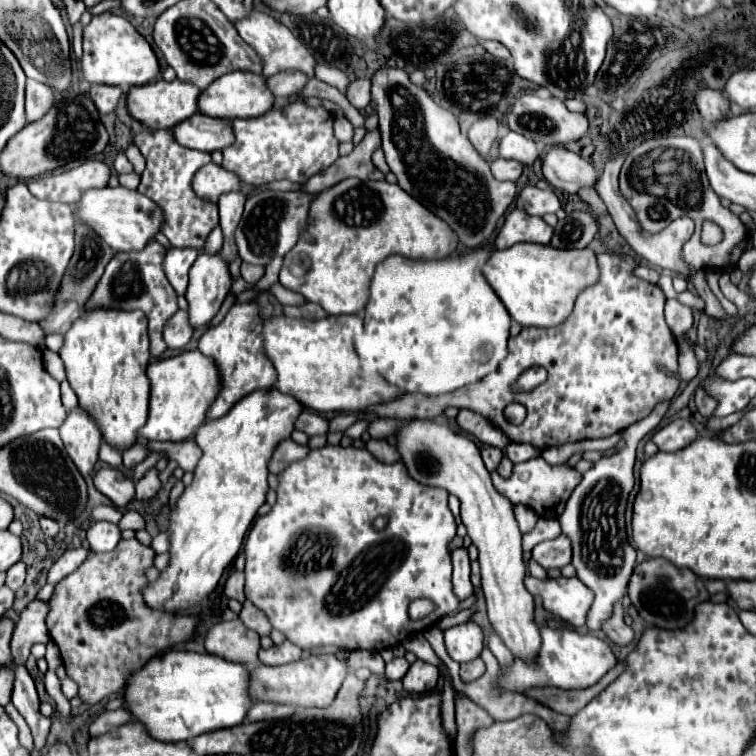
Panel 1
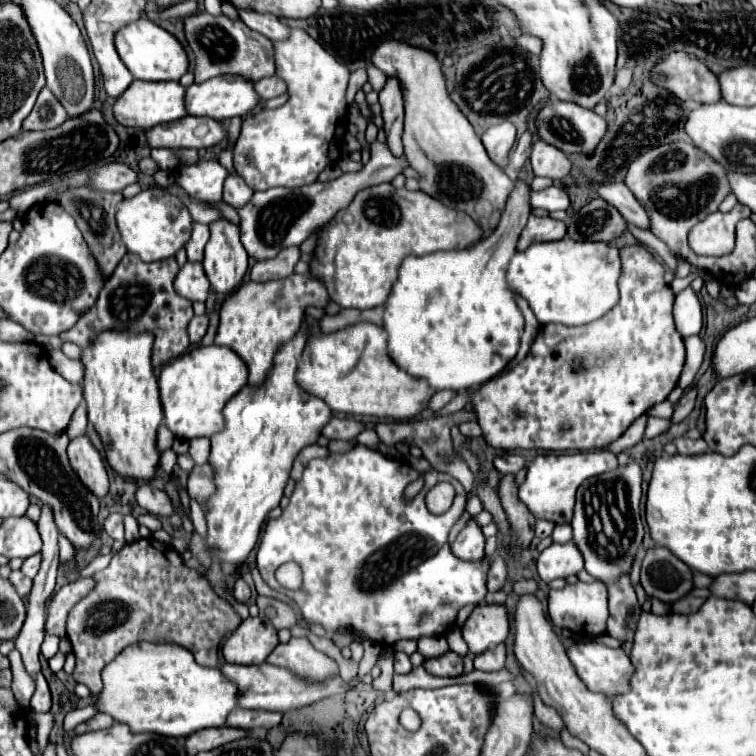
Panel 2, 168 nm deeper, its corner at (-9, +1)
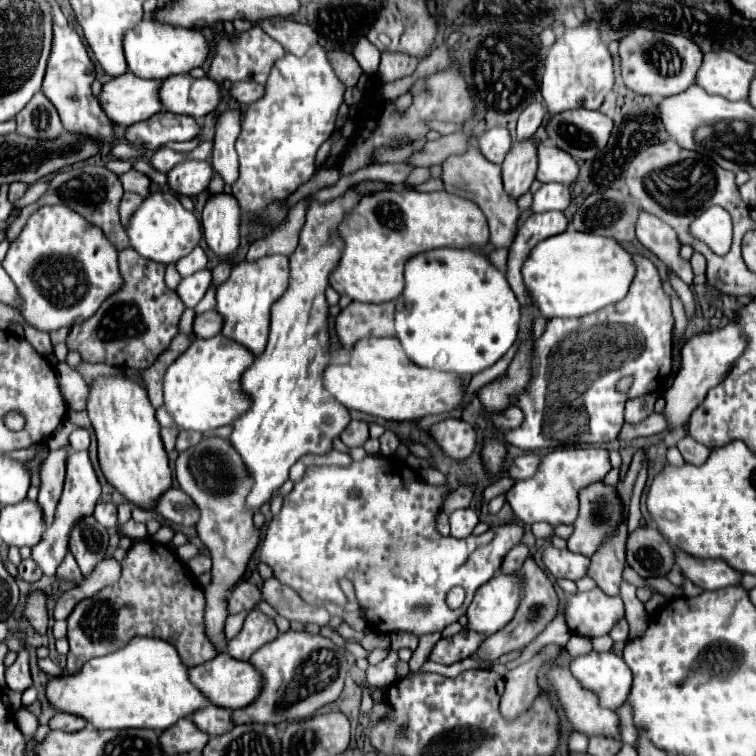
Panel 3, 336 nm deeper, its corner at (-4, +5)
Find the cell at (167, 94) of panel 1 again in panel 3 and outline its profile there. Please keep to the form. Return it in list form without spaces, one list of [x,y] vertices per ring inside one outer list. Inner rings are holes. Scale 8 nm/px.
[[[125,72],[123,76],[103,84],[99,102],[109,120],[131,126],[149,120],[155,112],[163,110],[159,88],[159,80],[145,80],[133,72]]]

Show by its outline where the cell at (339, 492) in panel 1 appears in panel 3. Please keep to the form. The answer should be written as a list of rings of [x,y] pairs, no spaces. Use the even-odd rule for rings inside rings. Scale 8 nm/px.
[[[365,456],[363,460],[351,462],[345,468],[311,466],[285,496],[281,512],[269,522],[267,534],[259,548],[259,560],[273,570],[273,578],[293,588],[311,606],[325,606],[327,602],[345,606],[347,598],[339,586],[339,580],[349,578],[355,586],[357,604],[375,632],[413,632],[417,636],[441,632],[451,622],[457,622],[461,614],[465,614],[477,588],[495,576],[503,556],[515,544],[519,544],[523,534],[521,526],[503,524],[489,528],[489,534],[469,536],[463,540],[441,536],[435,528],[435,522],[449,492],[449,484],[427,484],[399,458]],[[353,490],[359,494],[353,496]],[[453,586],[463,586],[467,594],[465,604],[459,610],[449,610],[445,604],[445,594]]]

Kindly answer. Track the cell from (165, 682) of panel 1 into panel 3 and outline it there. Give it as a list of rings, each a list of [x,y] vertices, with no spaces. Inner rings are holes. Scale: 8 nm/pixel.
[[[135,636],[125,648],[89,660],[79,676],[51,678],[47,698],[57,710],[77,714],[103,730],[153,728],[163,732],[207,706],[205,694],[193,686],[189,668],[177,650],[165,640],[145,636]]]

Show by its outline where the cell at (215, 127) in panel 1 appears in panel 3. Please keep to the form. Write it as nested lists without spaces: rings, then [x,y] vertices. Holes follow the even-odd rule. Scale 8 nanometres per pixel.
[[[159,112],[145,120],[143,124],[133,124],[127,128],[125,138],[131,144],[141,144],[155,152],[167,142],[187,142],[201,136],[203,126],[191,116],[177,116],[173,112]]]

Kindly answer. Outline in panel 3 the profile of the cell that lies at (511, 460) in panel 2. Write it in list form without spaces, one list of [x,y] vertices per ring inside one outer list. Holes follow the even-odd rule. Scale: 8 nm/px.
[[[523,454],[523,456],[517,456],[511,466],[509,466],[509,476],[513,480],[521,480],[521,478],[527,478],[527,476],[533,476],[535,468],[539,466],[539,456],[537,454]]]

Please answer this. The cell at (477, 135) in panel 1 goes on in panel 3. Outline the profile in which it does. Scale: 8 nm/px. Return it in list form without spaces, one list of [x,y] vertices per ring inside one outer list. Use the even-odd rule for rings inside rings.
[[[489,128],[487,132],[483,132],[479,138],[477,138],[477,144],[479,144],[479,150],[481,154],[493,162],[493,164],[503,164],[509,148],[511,148],[511,136],[509,136],[509,130],[507,128]]]

